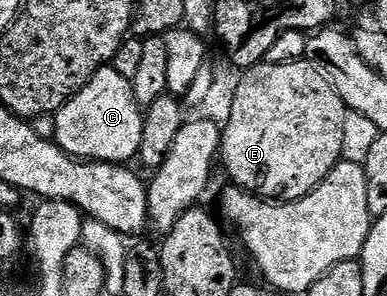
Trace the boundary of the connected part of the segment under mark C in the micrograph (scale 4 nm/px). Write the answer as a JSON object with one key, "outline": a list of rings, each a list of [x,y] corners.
{"outline":[[[110,64],[99,67],[81,91],[61,105],[52,119],[51,138],[70,158],[82,162],[129,164],[137,158],[139,144],[143,144],[144,119],[142,107],[133,96],[132,81],[121,76]]]}

